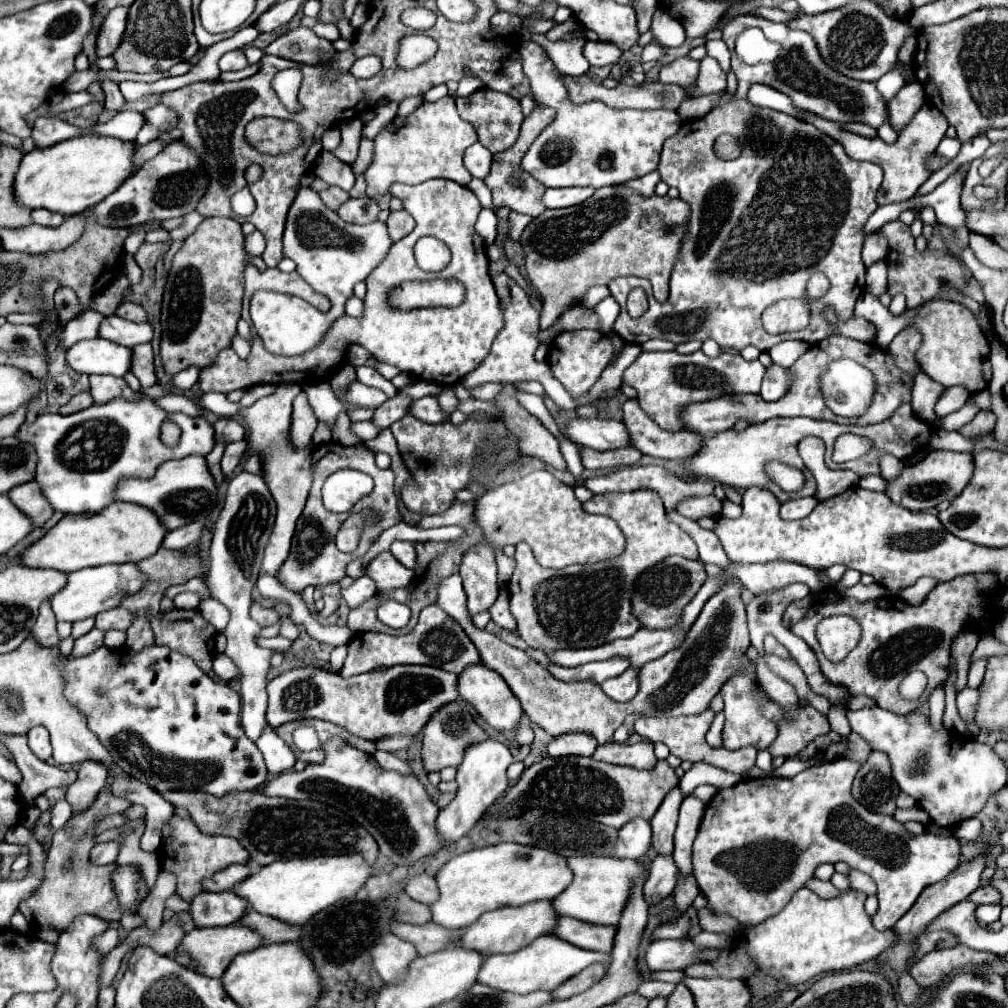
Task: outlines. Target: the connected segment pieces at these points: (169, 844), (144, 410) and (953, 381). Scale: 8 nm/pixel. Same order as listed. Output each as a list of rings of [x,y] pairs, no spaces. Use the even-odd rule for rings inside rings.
[[[174,815],[168,825],[162,831],[162,845],[158,849],[162,867],[178,877],[178,889],[176,893],[192,903],[192,899],[202,893],[202,879],[222,871],[228,865],[234,863],[248,863],[248,851],[232,837],[216,837],[216,835],[204,835],[200,829],[194,825],[194,821],[186,815]],[[186,847],[190,851],[186,853]]]
[[[146,395],[140,401],[112,399],[106,405],[92,405],[84,411],[66,417],[58,413],[44,413],[38,415],[38,419],[32,425],[22,423],[16,437],[34,445],[34,449],[38,451],[36,481],[40,483],[42,493],[46,495],[50,505],[62,513],[98,513],[114,501],[114,491],[122,479],[130,479],[130,477],[150,479],[156,473],[158,465],[162,465],[164,461],[180,459],[188,455],[208,455],[214,447],[214,427],[204,417],[166,413],[162,407],[154,403],[152,397]],[[164,421],[176,423],[182,431],[180,441],[174,447],[168,447],[160,441],[160,427]]]
[[[932,301],[920,309],[918,317],[910,325],[924,335],[922,347],[916,353],[916,361],[926,371],[926,375],[942,383],[944,387],[962,385],[972,395],[988,387],[992,379],[992,367],[988,357],[990,345],[974,313],[968,307],[952,301]],[[980,345],[982,345],[982,357],[980,357]]]

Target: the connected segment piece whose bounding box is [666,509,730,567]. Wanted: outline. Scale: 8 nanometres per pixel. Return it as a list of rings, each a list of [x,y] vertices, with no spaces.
[[[666,509],[666,517],[694,539],[694,543],[698,545],[702,563],[714,563],[718,567],[728,567],[730,565],[730,559],[726,557],[726,553],[724,553],[722,545],[718,543],[718,537],[714,535],[714,531],[702,529],[696,521],[688,521],[686,517],[678,515],[676,509]]]

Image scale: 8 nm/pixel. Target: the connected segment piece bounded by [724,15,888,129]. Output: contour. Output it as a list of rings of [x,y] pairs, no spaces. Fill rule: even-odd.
[[[742,15],[734,17],[724,25],[724,43],[728,45],[732,53],[732,69],[738,79],[738,91],[736,95],[744,97],[754,83],[766,83],[770,87],[776,87],[778,91],[786,93],[800,109],[810,111],[822,119],[836,121],[836,123],[866,123],[874,129],[884,125],[888,121],[888,107],[884,97],[878,93],[876,83],[862,83],[858,79],[846,79],[846,75],[838,75],[838,71],[826,67],[814,37],[806,31],[796,31],[786,27],[784,23],[774,23],[758,15]],[[748,27],[760,27],[766,37],[772,41],[778,41],[782,45],[780,57],[772,63],[756,63],[746,65],[742,59],[738,59],[734,51],[736,37],[748,29]]]

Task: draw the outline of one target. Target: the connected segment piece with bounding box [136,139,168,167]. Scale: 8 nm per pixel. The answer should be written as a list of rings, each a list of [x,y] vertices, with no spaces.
[[[152,141],[152,143],[146,143],[146,145],[138,145],[136,147],[136,167],[142,167],[142,163],[146,163],[148,159],[152,159],[154,155],[158,155],[168,143],[166,141]]]

